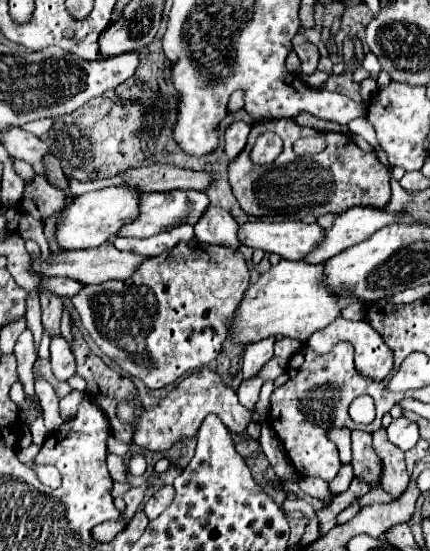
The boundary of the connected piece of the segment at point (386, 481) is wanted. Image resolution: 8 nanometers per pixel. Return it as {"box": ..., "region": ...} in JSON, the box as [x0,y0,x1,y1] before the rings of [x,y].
{"box":[374,427,410,501],"region":[[[384,427],[374,433],[374,449],[382,457],[382,463],[384,463],[382,489],[388,491],[390,497],[396,501],[410,483],[410,477],[408,477],[406,465],[404,465],[404,453],[400,449],[394,449],[394,445],[390,445],[390,441],[386,441]]]}

